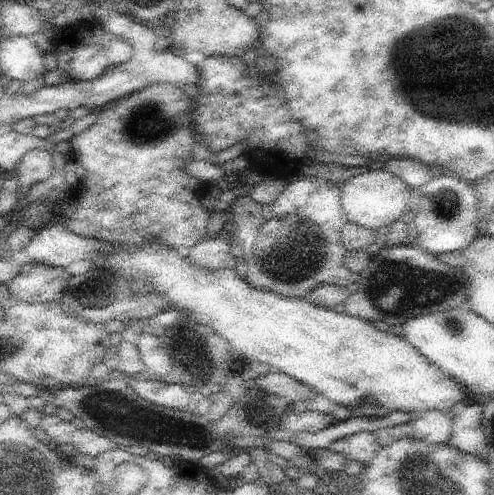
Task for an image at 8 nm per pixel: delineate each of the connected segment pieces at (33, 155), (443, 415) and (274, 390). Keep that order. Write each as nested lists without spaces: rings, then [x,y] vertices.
[[[32,149],[27,152],[20,161],[15,172],[19,188],[17,198],[24,198],[28,195],[30,188],[36,182],[44,182],[54,174],[54,160],[52,153],[44,149]]]
[[[430,409],[422,418],[412,421],[414,436],[429,445],[446,444],[453,431],[454,416],[452,411]]]
[[[269,370],[255,377],[252,386],[248,389],[253,389],[254,387],[285,398],[292,405],[299,400],[310,400],[313,397],[310,388],[303,382],[280,371],[270,373]]]

